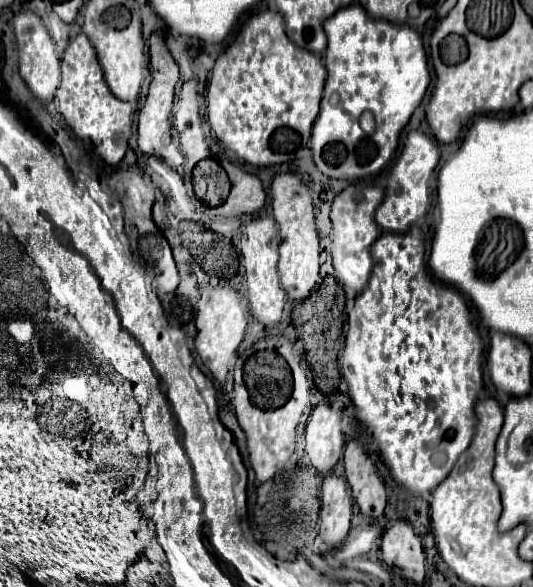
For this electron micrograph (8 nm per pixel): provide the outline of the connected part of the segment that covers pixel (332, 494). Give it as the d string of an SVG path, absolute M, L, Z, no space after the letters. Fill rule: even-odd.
M329 474L321 486L319 534L329 546L339 546L349 532L353 502L343 476Z

